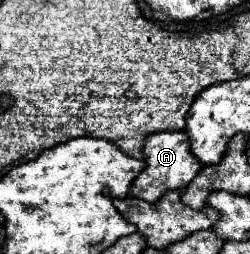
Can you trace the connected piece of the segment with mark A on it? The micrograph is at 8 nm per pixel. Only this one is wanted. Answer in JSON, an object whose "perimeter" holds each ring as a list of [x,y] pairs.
{"perimeter":[[[157,132],[145,140],[145,170],[133,182],[131,196],[145,202],[157,202],[169,190],[185,190],[189,182],[199,174],[203,164],[191,154],[191,140],[185,132]]]}

